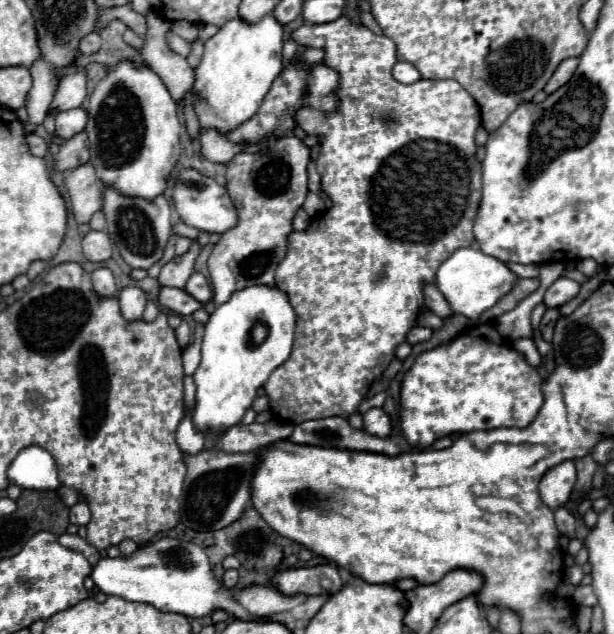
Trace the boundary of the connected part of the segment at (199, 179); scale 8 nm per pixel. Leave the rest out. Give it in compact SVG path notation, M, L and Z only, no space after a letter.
M182 168L174 174L172 198L174 198L174 208L180 216L180 220L196 230L222 234L222 232L230 230L232 226L236 226L236 210L232 206L232 200L228 198L226 188L194 168Z

